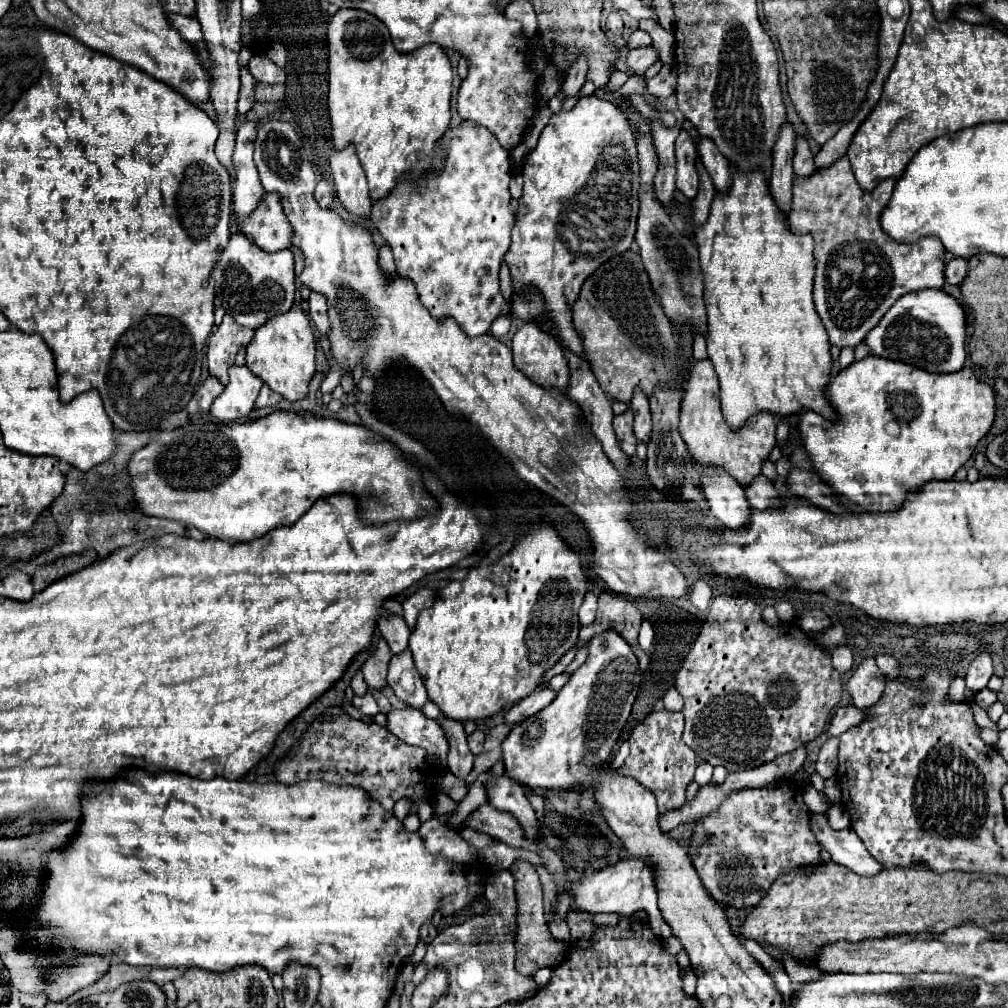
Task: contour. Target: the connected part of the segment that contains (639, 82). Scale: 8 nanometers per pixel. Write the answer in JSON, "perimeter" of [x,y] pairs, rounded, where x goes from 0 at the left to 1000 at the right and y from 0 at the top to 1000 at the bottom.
{"perimeter":[[[626,74],[623,80],[612,89],[614,94],[622,96],[626,93],[639,94],[638,78],[632,74]]]}

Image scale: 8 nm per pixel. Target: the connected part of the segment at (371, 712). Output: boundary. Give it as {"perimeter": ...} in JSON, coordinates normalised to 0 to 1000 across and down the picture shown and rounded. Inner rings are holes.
{"perimeter":[[[365,687],[363,690],[351,690],[351,700],[361,708],[361,710],[373,710],[377,704],[375,704],[375,698],[371,694],[371,690]]]}

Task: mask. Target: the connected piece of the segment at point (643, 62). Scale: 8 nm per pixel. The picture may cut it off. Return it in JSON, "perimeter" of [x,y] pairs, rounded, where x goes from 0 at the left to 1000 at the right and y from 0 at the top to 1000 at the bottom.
{"perimeter":[[[637,46],[637,48],[629,48],[623,52],[623,65],[627,71],[639,73],[649,62],[653,60],[653,52],[649,50],[649,46]]]}

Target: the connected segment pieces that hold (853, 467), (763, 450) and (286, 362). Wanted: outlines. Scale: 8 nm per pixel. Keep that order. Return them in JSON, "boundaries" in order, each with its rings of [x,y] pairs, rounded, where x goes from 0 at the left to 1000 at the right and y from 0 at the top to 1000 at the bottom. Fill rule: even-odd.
{"boundaries":[[[[859,353],[857,357],[851,357],[847,361],[843,361],[841,365],[837,365],[823,381],[821,381],[821,389],[819,389],[821,397],[825,399],[825,403],[829,405],[829,409],[833,411],[833,419],[821,419],[819,415],[815,415],[813,411],[808,411],[808,409],[798,409],[794,413],[794,431],[796,431],[796,437],[798,437],[798,442],[806,454],[806,460],[808,460],[808,466],[837,494],[841,494],[843,498],[851,500],[853,504],[857,504],[859,508],[887,508],[893,504],[893,500],[897,500],[899,496],[899,490],[903,488],[909,488],[913,486],[919,478],[925,478],[925,476],[944,476],[948,466],[954,464],[966,444],[970,442],[970,438],[982,429],[984,421],[986,421],[986,413],[988,413],[988,399],[986,399],[986,387],[982,381],[978,379],[972,379],[966,371],[964,365],[954,365],[950,369],[944,369],[944,371],[925,371],[925,369],[919,369],[915,365],[909,365],[909,363],[903,363],[903,361],[897,361],[897,359],[889,359],[889,357],[879,357],[879,355],[873,355],[873,353]],[[883,417],[889,417],[895,425],[895,431],[893,433],[883,433],[879,429],[879,419]]],[[[692,357],[685,369],[685,377],[677,395],[675,431],[685,446],[685,452],[692,460],[722,468],[738,484],[742,478],[746,478],[746,474],[750,474],[750,470],[756,470],[756,460],[770,442],[770,417],[766,411],[754,409],[750,415],[746,413],[734,429],[726,429],[714,407],[714,385],[710,379],[706,379],[706,359]]],[[[296,302],[286,312],[276,312],[254,325],[254,333],[244,347],[244,363],[280,395],[294,399],[306,393],[306,381],[313,369],[313,331],[308,315]]]]}

